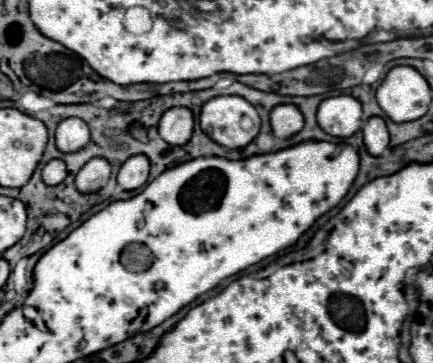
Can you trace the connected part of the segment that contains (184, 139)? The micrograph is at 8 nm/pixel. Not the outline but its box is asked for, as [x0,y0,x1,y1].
[158,107,194,147]

